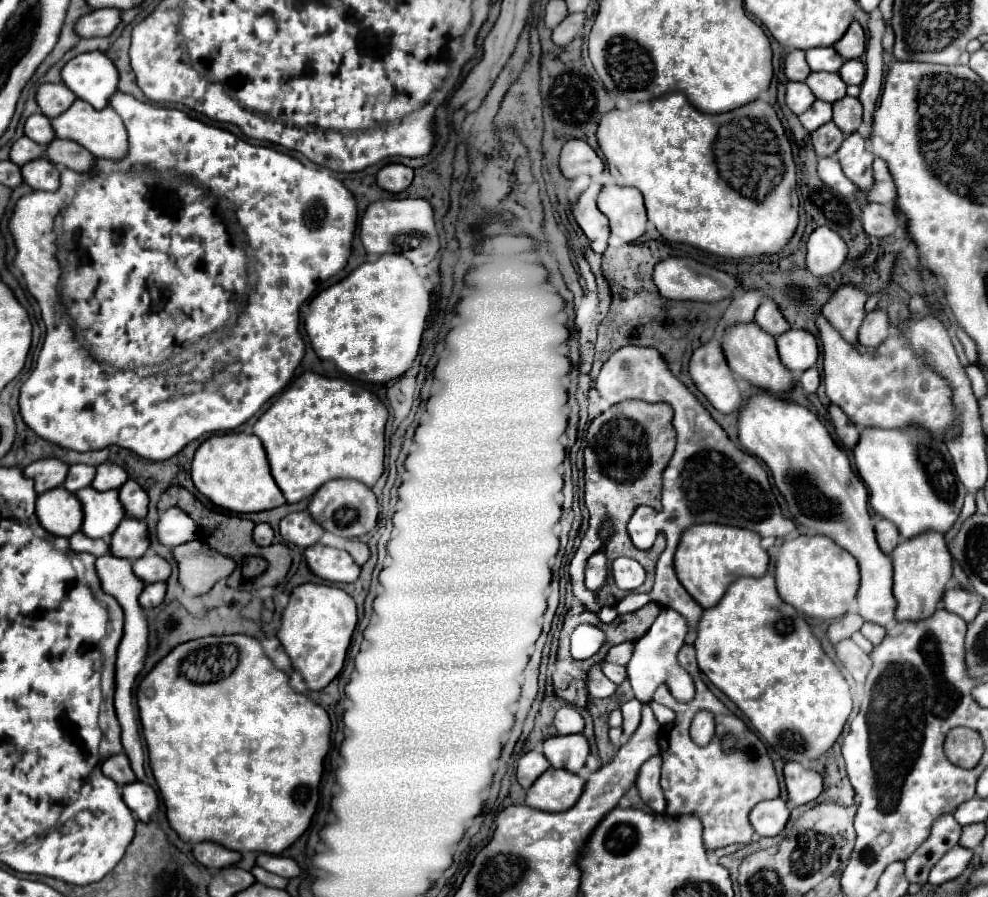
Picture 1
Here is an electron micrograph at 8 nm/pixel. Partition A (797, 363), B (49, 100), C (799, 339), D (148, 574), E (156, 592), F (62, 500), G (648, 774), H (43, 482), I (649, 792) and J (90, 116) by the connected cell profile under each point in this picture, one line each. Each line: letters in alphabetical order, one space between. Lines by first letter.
A C
B
D
E
F
G I
H
J

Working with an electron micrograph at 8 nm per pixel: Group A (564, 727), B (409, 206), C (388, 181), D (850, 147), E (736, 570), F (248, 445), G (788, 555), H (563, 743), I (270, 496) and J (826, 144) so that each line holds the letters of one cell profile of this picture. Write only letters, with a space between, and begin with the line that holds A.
A
B
C
D
E
F I
G
H
J

